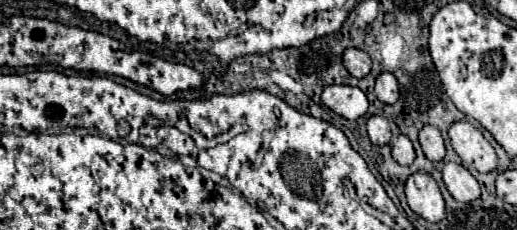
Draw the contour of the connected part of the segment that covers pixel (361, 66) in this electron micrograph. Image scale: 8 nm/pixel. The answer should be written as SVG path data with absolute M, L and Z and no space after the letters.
M347 48L343 54L343 66L355 78L365 78L371 72L371 58L367 52L357 48Z

